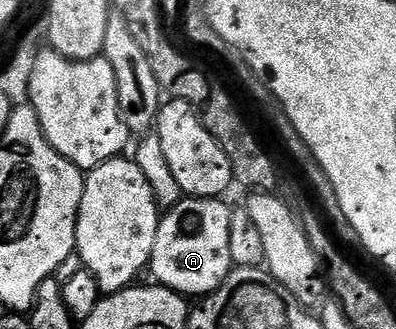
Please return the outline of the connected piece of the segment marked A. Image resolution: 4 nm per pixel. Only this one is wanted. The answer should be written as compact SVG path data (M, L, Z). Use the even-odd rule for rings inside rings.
M191 196L182 198L175 207L168 209L159 222L159 230L155 234L155 250L149 259L148 271L158 285L180 292L186 298L204 298L214 292L233 271L235 265L231 258L231 218L234 209L225 205L226 201L212 196Z

